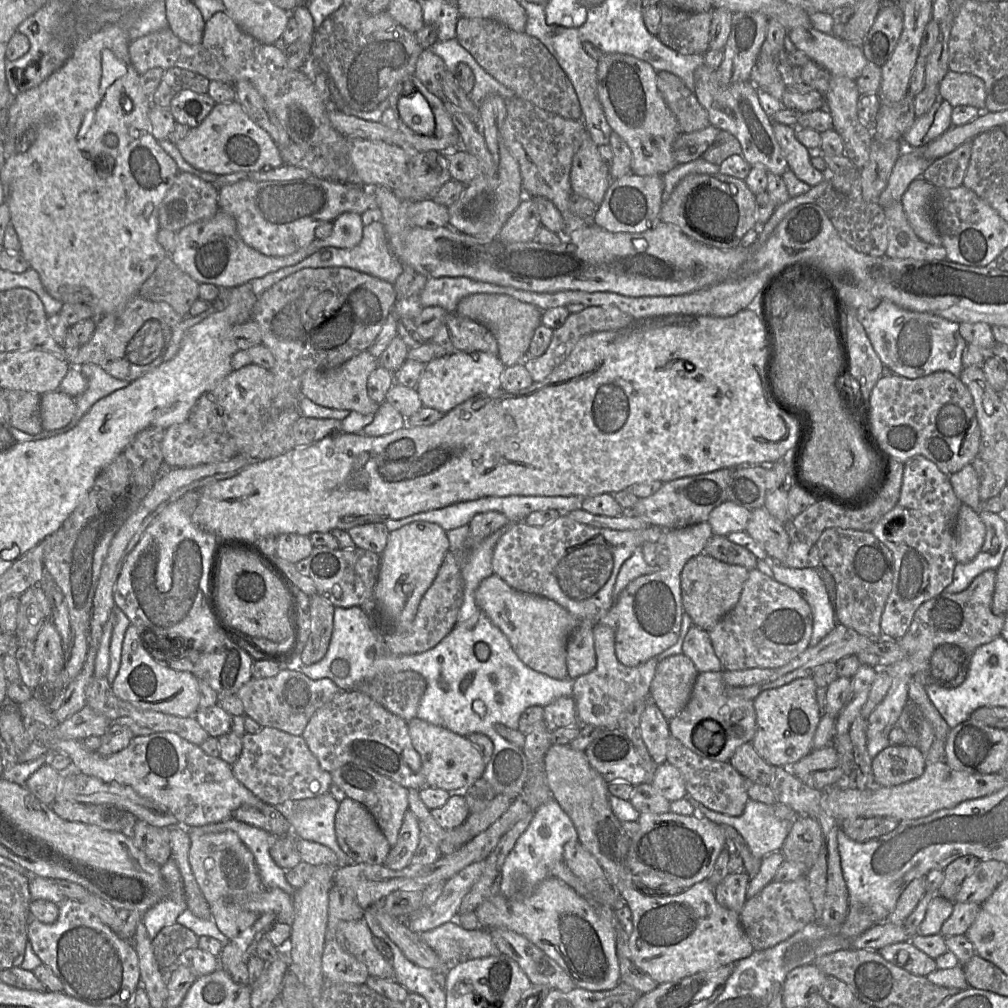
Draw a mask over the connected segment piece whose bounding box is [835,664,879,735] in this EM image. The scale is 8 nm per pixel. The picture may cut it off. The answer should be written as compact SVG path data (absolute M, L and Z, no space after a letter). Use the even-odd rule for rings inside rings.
M861 664L851 678L851 694L846 705L835 717L835 734L848 733L851 723L860 715L867 700L870 687L876 677L877 669L869 665Z

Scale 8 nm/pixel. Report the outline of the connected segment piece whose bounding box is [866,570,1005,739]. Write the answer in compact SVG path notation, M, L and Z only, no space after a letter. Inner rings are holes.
M986 570L979 574L964 591L953 594L942 592L939 596L921 604L916 610L908 631L902 638L897 640L905 653L904 658L884 667L891 678L891 685L884 699L875 707L866 720L866 736L868 739L875 736L875 734L882 734L887 727L896 725L907 704L908 683L915 674L924 674L929 683L945 688L956 688L965 681L974 651L979 646L999 637L1004 625L1004 615L995 615L991 609L995 578L995 570Z

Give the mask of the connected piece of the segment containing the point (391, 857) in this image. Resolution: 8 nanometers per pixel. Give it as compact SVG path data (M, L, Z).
M407 811L397 841L391 847L383 865L392 870L402 870L412 864L412 858L419 844L420 835L421 829L416 816Z

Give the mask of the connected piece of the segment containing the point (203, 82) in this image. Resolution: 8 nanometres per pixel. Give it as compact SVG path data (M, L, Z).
M169 68L164 71L160 84L150 101L152 106L168 108L172 98L182 90L198 94L207 93L210 80L198 73L181 68Z

